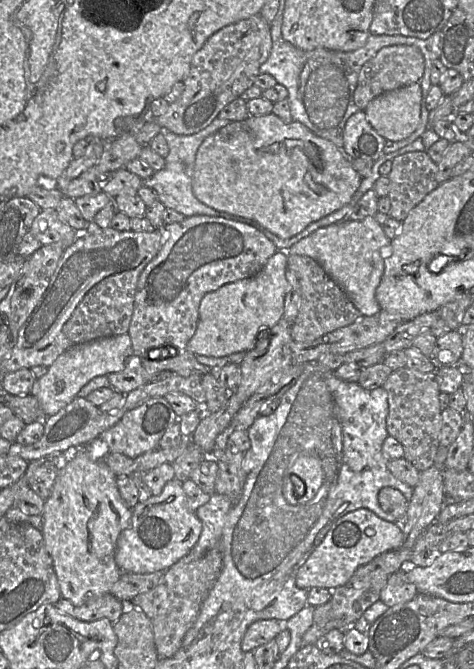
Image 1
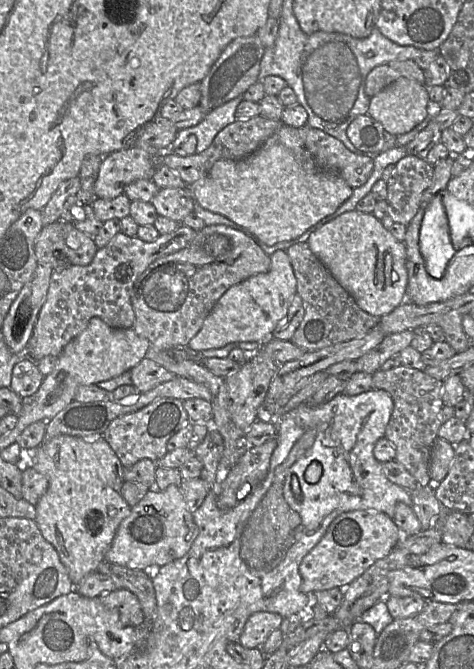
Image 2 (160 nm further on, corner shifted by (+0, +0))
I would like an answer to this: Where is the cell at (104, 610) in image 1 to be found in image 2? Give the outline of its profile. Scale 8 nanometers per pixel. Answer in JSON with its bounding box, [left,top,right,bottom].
[98,589,144,627]

